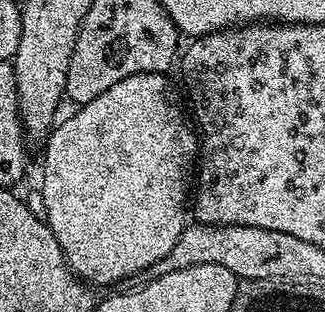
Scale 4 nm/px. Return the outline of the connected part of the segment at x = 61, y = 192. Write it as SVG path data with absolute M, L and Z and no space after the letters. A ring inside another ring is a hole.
M137 74L120 80L120 84L112 84L108 92L96 96L96 100L79 105L78 110L67 122L59 121L53 127L52 133L45 139L46 159L42 162L42 206L46 209L44 221L50 231L56 236L62 253L65 254L70 269L77 277L87 284L98 286L110 286L137 270L147 270L155 266L168 252L172 252L172 244L181 236L188 219L188 190L186 194L186 169L191 169L196 155L200 150L200 138L195 127L182 119L182 114L170 103L166 95L166 77L161 74Z

